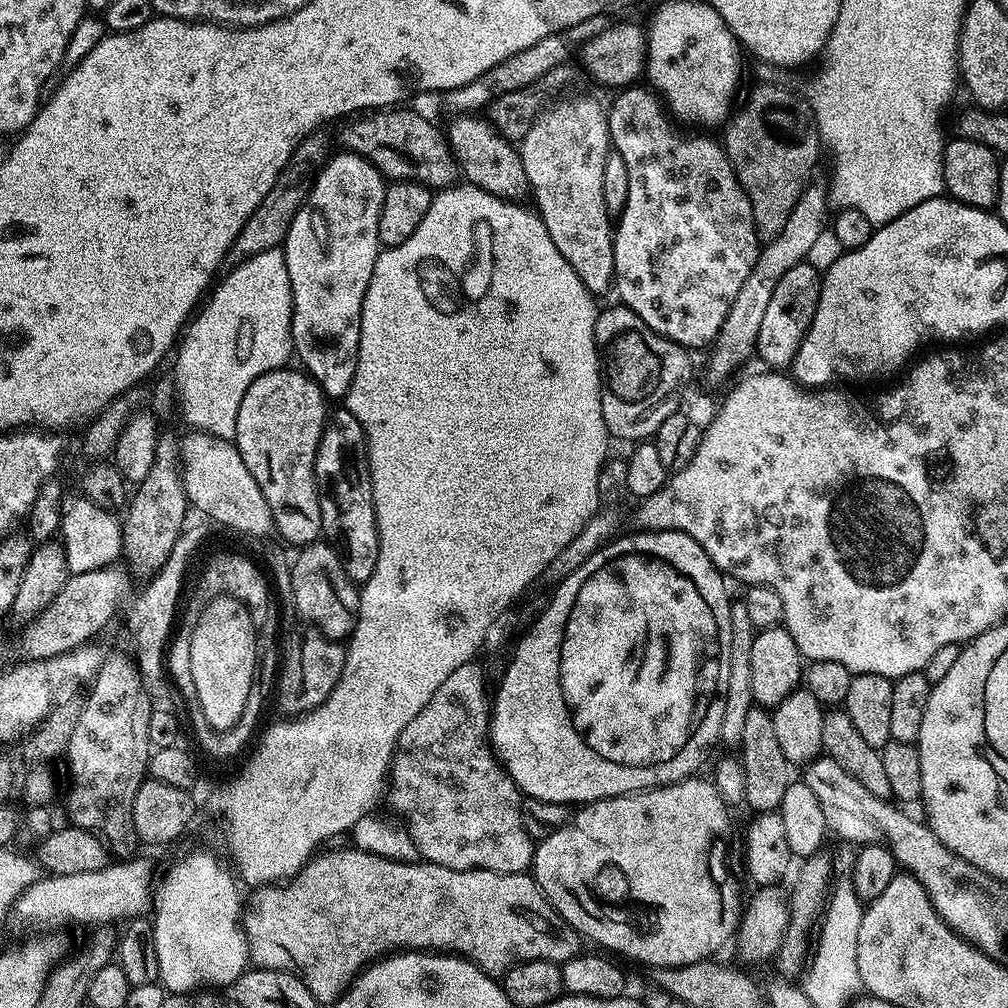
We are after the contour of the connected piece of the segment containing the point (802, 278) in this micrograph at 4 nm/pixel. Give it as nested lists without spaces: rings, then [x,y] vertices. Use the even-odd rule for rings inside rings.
[[[812,262],[794,266],[791,270],[786,270],[786,274],[782,274],[782,279],[774,290],[774,298],[770,298],[770,303],[766,306],[762,327],[758,329],[754,352],[757,357],[760,355],[760,360],[764,363],[761,365],[772,370],[784,370],[791,365],[816,313],[821,283],[821,269],[816,269]]]

